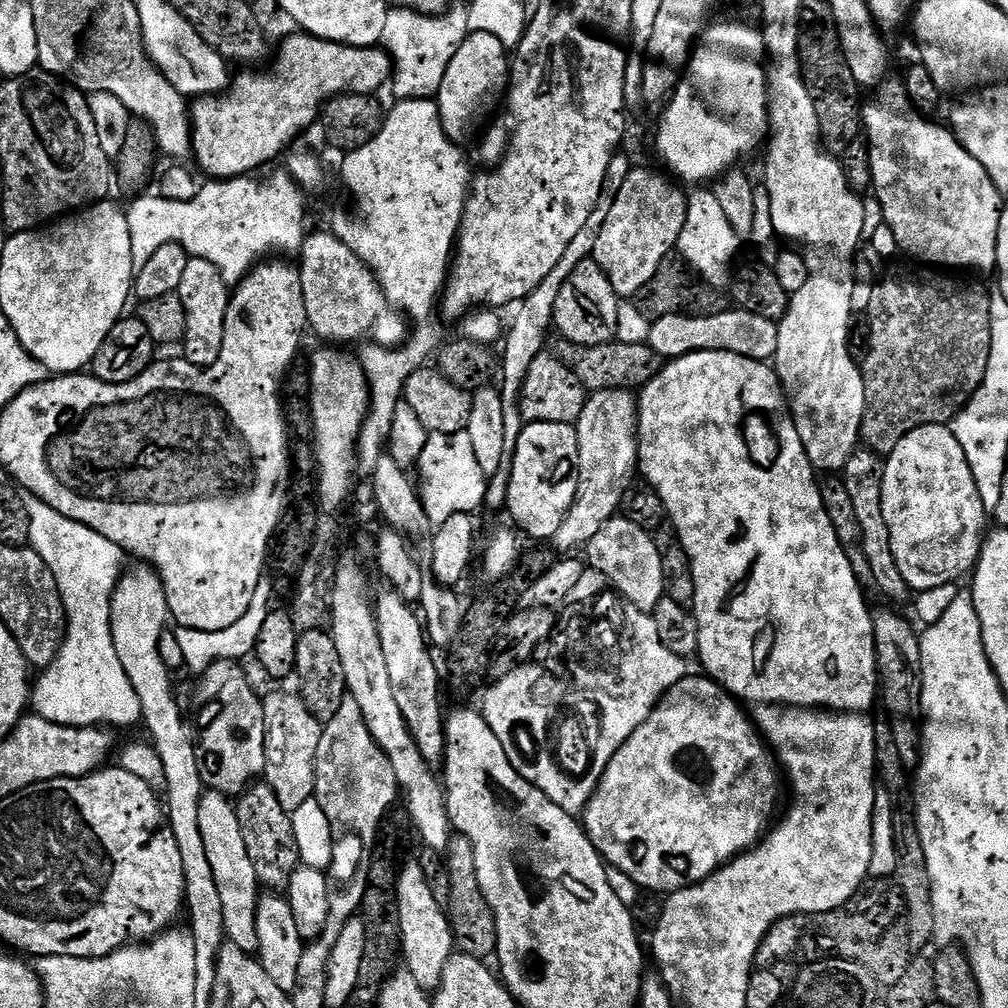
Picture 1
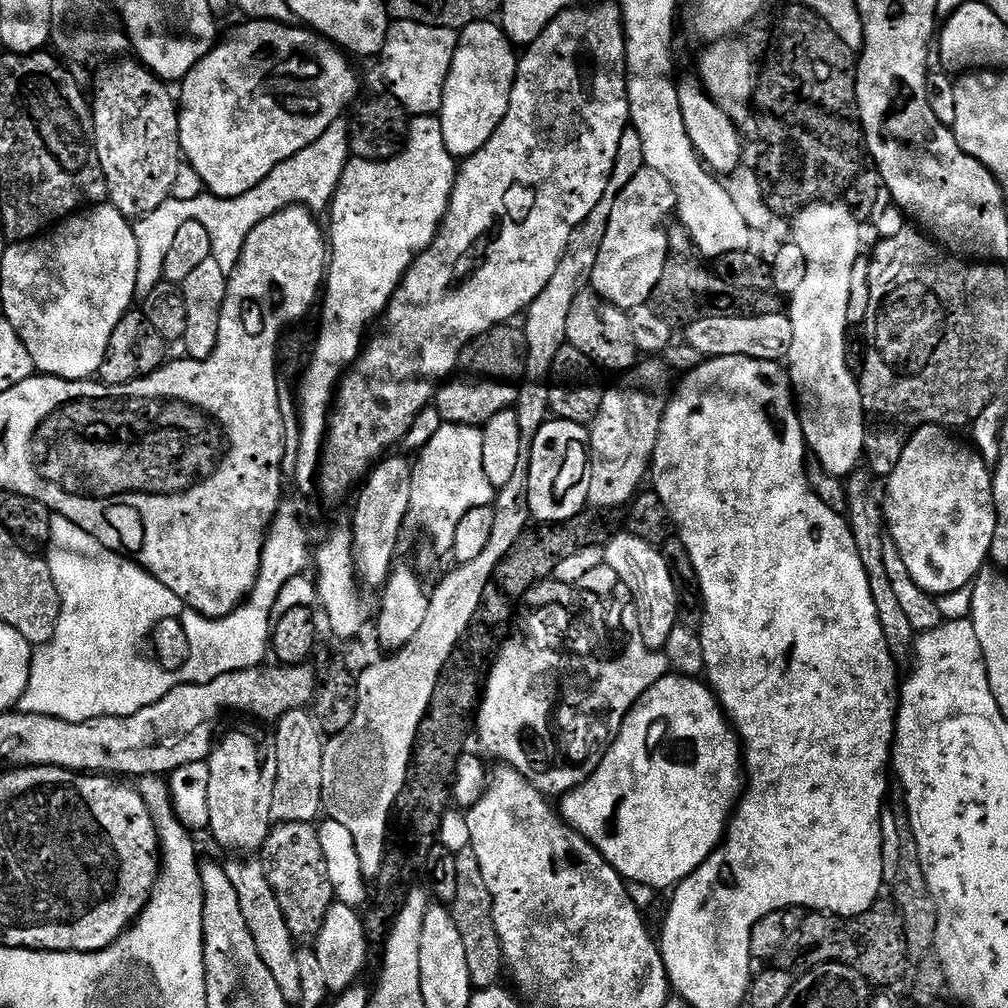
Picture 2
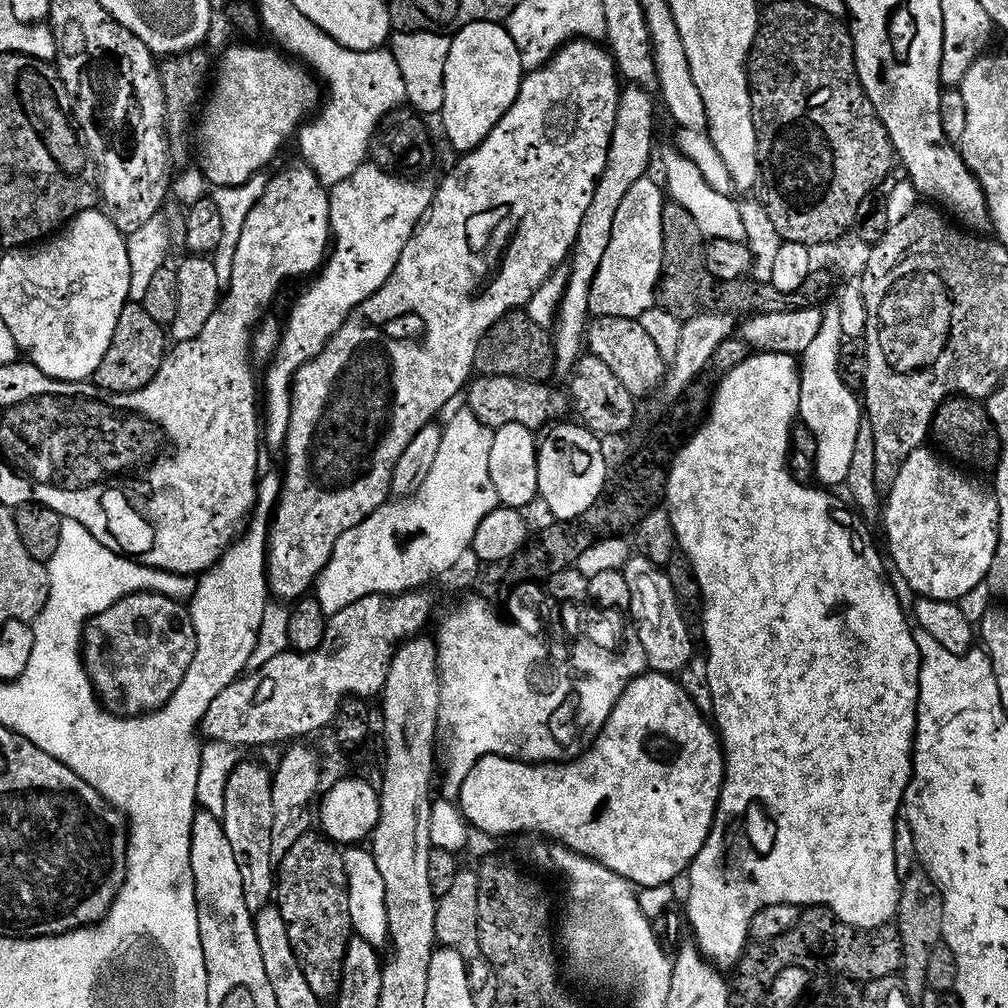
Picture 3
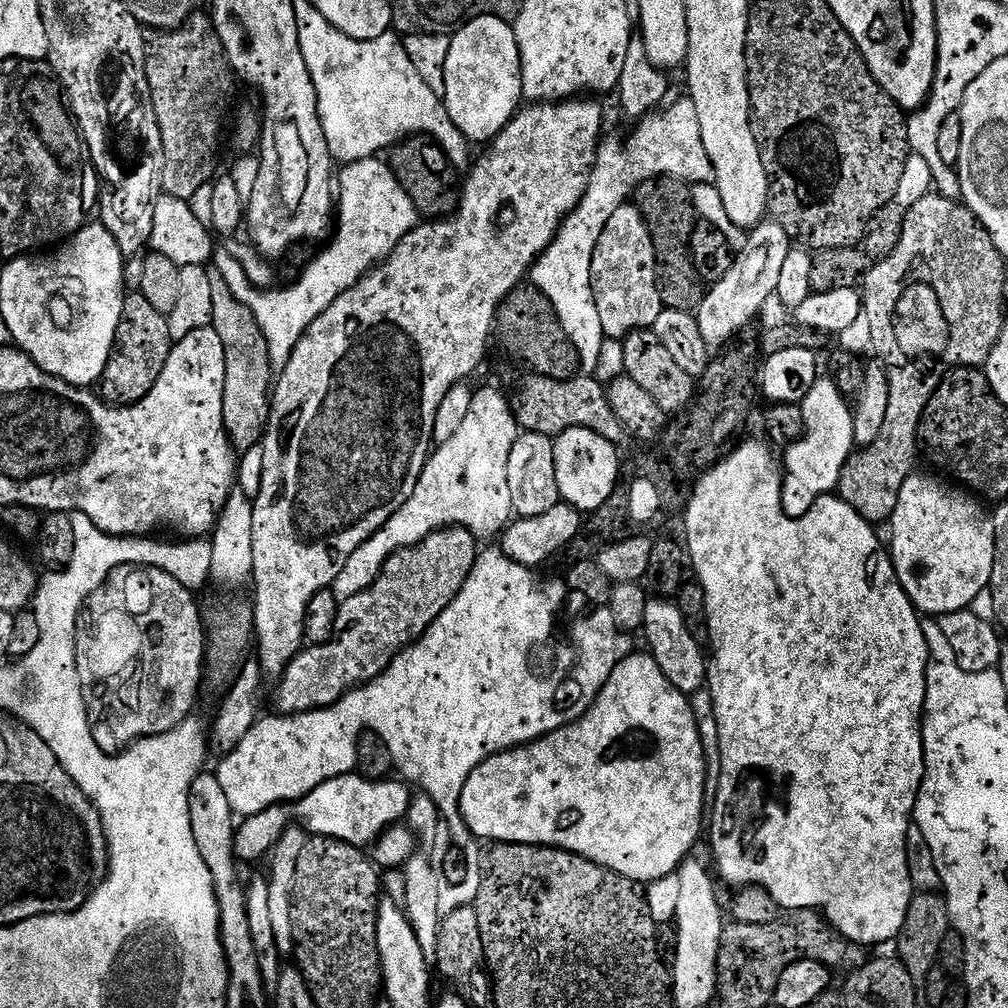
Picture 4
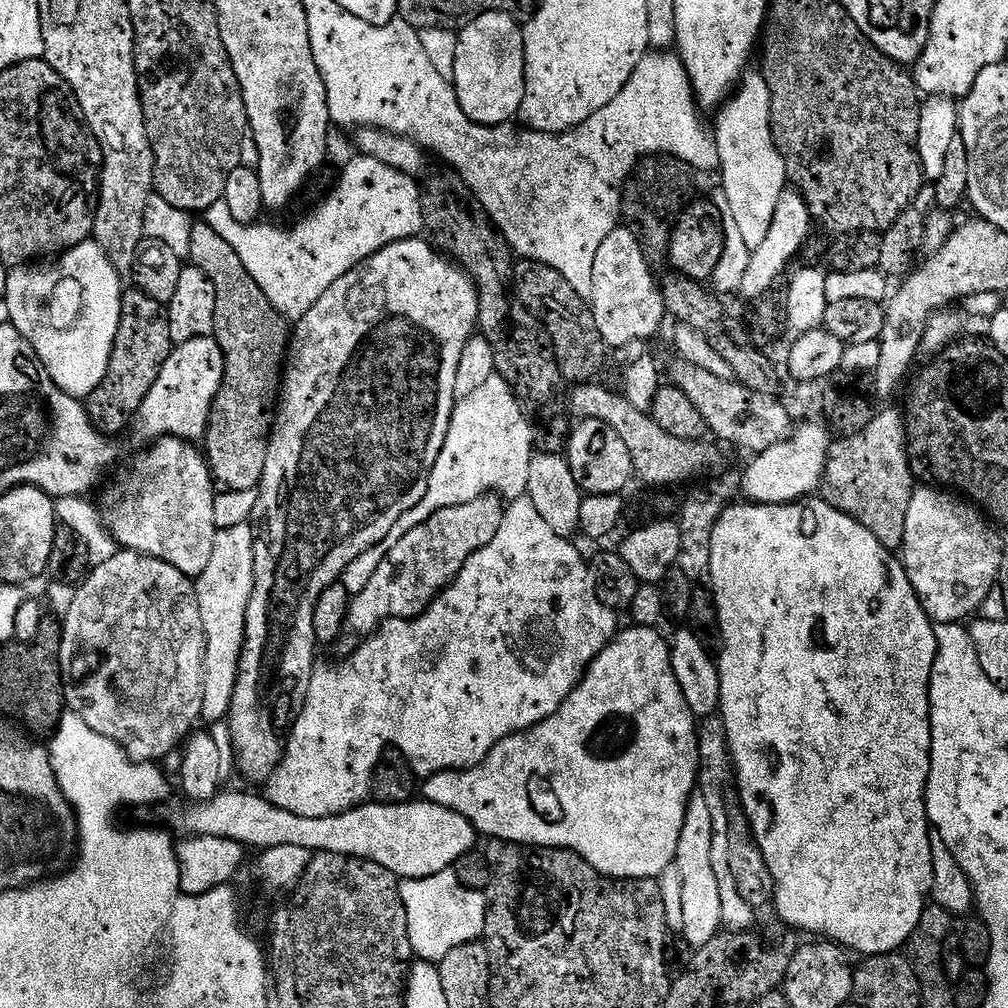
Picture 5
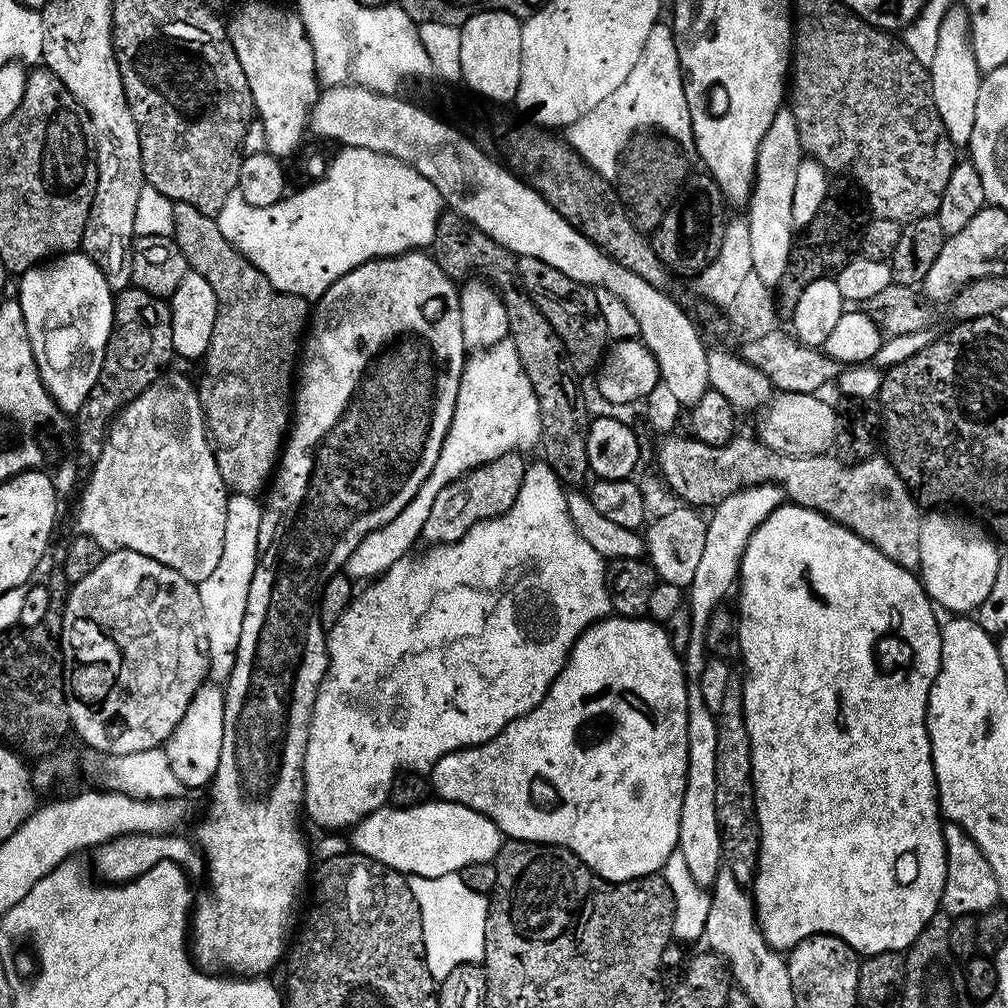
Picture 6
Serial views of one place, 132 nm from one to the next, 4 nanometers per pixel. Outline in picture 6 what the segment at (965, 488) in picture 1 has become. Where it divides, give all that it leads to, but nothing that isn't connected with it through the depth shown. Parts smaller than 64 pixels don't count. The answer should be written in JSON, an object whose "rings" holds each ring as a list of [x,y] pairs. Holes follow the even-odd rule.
{"rings":[[[928,514],[921,519],[920,522],[920,562],[918,565],[918,576],[921,581],[926,582],[926,591],[928,599],[932,601],[933,605],[940,606],[944,604],[944,608],[948,614],[972,614],[977,611],[977,607],[984,603],[991,594],[991,590],[998,581],[1000,574],[1000,552],[996,549],[997,541],[979,523],[969,522],[963,515],[960,514]]]}

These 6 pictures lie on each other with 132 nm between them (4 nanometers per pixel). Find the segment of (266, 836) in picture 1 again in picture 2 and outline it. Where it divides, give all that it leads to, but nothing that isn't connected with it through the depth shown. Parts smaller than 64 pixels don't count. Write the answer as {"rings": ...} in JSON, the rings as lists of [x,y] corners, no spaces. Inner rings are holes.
{"rings":[[[277,823],[264,842],[262,863],[293,937],[315,937],[325,912],[334,903],[332,883],[326,874],[326,860],[317,829],[312,824]]]}

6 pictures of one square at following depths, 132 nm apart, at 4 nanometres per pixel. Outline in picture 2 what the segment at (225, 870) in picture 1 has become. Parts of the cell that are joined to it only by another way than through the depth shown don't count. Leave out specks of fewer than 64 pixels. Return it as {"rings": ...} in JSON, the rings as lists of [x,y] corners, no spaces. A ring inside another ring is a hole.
{"rings":[[[256,858],[232,859],[236,860],[224,864],[224,872],[230,880],[230,886],[234,888],[234,894],[238,894],[242,918],[246,920],[246,930],[250,930],[254,946],[258,946],[258,958],[266,962],[266,970],[270,970],[274,982],[278,982],[278,990],[282,990],[284,997],[290,1002],[299,1001],[300,975],[296,961],[298,948],[293,944],[295,941],[292,931],[286,926],[282,906],[278,906],[278,898],[266,878],[263,863]]]}

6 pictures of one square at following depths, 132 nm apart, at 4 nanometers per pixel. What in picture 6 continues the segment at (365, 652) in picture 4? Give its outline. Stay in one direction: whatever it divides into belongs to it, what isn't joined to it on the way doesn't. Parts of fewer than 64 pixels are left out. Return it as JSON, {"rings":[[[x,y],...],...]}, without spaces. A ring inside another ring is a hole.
{"rings":[[[503,458],[483,464],[461,480],[453,480],[452,484],[442,489],[428,510],[428,519],[422,524],[422,536],[429,540],[427,543],[432,546],[454,544],[475,524],[493,520],[495,516],[508,512],[520,493],[526,471],[525,465],[520,465],[516,460],[519,459]]]}

